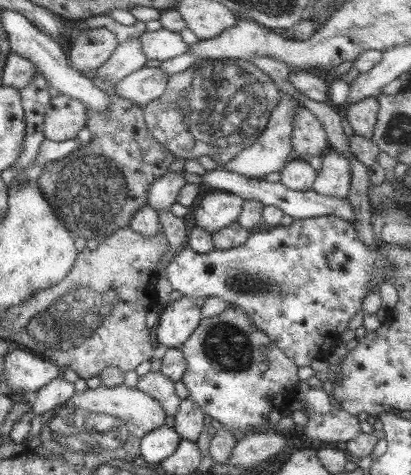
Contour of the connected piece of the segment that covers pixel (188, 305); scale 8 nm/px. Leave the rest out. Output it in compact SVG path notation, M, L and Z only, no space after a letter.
M182 297L167 303L156 314L156 336L161 349L181 348L189 336L197 330L203 319L200 308L192 299Z

